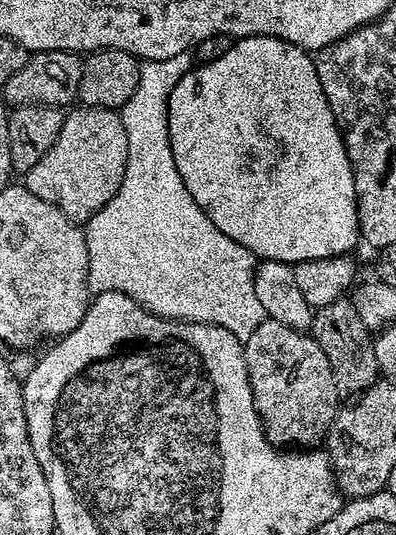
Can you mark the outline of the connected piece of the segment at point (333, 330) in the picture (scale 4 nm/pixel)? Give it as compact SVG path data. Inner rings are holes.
M341 297L326 307L319 307L313 315L311 336L323 348L327 356L327 364L331 364L331 372L337 381L338 395L356 396L373 382L378 381L379 371L373 347L374 335L359 320L359 312L355 312L352 301Z

